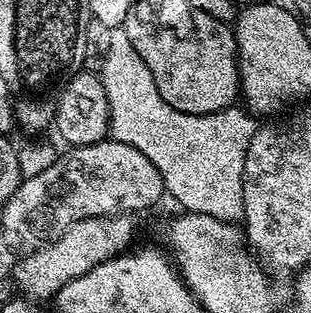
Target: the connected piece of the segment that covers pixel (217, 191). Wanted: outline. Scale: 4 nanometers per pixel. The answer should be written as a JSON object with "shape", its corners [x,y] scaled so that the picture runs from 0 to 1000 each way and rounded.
{"shape":[[[389,86],[363,93],[357,163],[344,163],[318,243],[344,291],[360,447],[460,482],[460,495],[498,521],[531,588],[531,617],[556,626],[585,671],[759,709],[788,674],[781,521],[794,470],[833,409],[830,390],[814,390],[823,383],[775,342],[701,361],[563,355],[511,304],[486,227],[473,227]]]}

